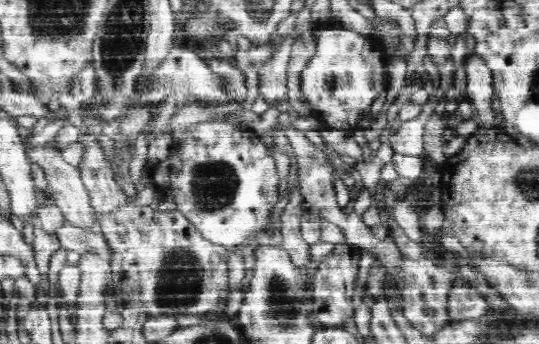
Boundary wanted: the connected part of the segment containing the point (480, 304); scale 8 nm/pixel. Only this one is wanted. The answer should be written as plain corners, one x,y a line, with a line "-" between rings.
465,280
458,281
449,296
450,318
468,320
478,318
488,310
488,302
480,290

